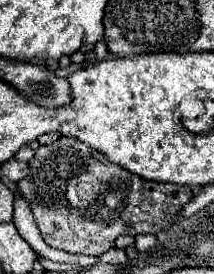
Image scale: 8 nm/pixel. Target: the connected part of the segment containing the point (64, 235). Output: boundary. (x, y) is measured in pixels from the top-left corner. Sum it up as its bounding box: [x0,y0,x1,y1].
[18,136,194,256]

